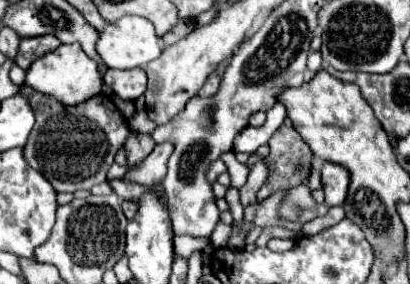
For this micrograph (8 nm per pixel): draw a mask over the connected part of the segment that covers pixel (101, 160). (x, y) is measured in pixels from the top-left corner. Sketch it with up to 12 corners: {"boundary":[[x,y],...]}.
{"boundary":[[24,85],[24,159],[58,193],[92,189],[128,135],[112,99]]}

